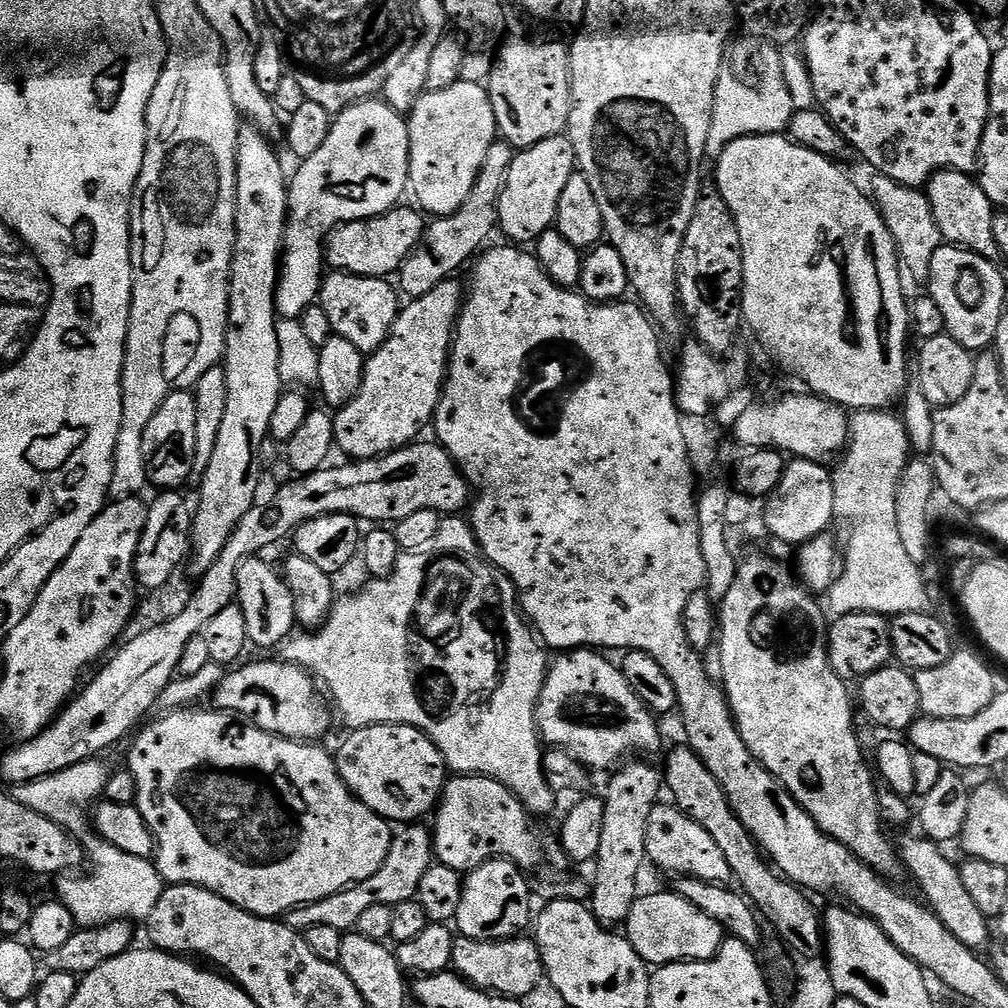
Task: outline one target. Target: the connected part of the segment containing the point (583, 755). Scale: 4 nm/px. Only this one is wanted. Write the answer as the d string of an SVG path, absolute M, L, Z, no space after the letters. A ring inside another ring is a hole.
M578 648L557 655L551 661L548 677L544 680L543 694L536 707L536 723L540 726L543 743L553 749L564 749L589 770L612 770L621 762L635 757L632 756L635 752L656 752L660 748L657 717L651 708L644 705L642 698L634 694L630 682L626 682L623 671L617 665L615 668L604 656L607 655L591 648Z

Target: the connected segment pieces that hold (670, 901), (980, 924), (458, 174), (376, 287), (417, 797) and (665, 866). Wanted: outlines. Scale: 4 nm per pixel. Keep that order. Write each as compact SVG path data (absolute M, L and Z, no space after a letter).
M674 890L637 895L626 921L628 941L649 966L683 964L685 960L708 960L726 939L724 927L710 914L682 898Z
M915 835L904 836L898 840L900 859L907 875L909 877L912 875L916 879L917 886L924 891L923 899L928 907L935 912L936 917L942 922L942 926L946 926L946 930L950 930L950 934L954 934L954 938L958 938L958 942L966 942L966 946L970 946L973 950L984 950L988 939L992 936L991 930L988 929L989 917L984 916L982 910L978 910L977 904L970 899L970 893L967 892L960 877L959 867L955 863L952 865L940 853L943 852L941 845L923 835Z
M460 79L446 90L425 91L412 107L407 122L408 183L410 192L416 195L415 203L425 213L432 212L433 217L454 214L470 198L482 162L486 162L490 146L498 140L487 87Z
M332 270L325 275L320 285L318 306L324 311L326 318L330 318L333 333L347 342L354 342L354 346L358 346L358 350L365 354L377 352L383 346L388 335L392 333L392 327L402 307L401 293L393 285L392 289L388 283L387 279L378 276L355 276L352 272Z
M375 724L357 728L347 734L349 736L341 742L340 749L334 752L336 769L342 782L346 782L349 790L366 806L370 806L374 814L389 822L420 822L425 819L423 816L427 812L429 815L435 809L450 779L450 769L438 746L426 733L409 724Z
M657 803L656 809L650 814L650 822L646 824L646 854L648 860L651 863L656 863L664 872L676 872L677 877L693 876L711 884L724 884L731 881L733 875L730 870L730 862L726 862L722 850L718 850L718 842L714 842L714 838L710 838L710 834L706 834L706 830L702 830L702 826L698 826L698 822L691 820L681 808L676 807L675 803L664 803Z

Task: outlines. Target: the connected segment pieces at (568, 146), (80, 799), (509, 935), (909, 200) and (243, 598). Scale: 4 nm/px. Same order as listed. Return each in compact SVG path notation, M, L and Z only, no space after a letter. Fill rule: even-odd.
M564 134L517 151L498 202L499 231L504 231L512 239L509 241L520 246L528 246L536 241L547 228L555 225L558 198L562 198L562 189L566 182L570 182L577 168L576 151L572 141Z
M100 758L83 760L52 776L17 784L10 792L22 806L50 818L77 837L86 853L87 863L92 863L89 876L72 874L64 878L69 880L61 882L58 894L58 900L70 910L80 928L96 928L107 920L147 921L166 887L152 860L134 858L118 850L118 846L104 840L90 827L90 809L103 797L110 775L110 768L102 761Z
M497 858L487 860L482 866L478 866L473 872L464 876L462 886L462 902L458 906L458 914L454 921L454 928L459 935L471 940L511 940L529 931L534 920L534 908L532 912L532 892L528 889L528 880L525 873L517 864L510 860Z
M884 180L882 186L884 201L879 201L878 207L896 243L896 252L900 255L903 271L909 281L917 280L920 286L927 285L930 278L930 258L934 258L934 254L942 246L932 204L921 189L907 188L893 180Z
M249 558L241 563L236 575L236 600L246 614L246 630L253 645L276 648L293 635L292 628L297 627L294 598L283 575L277 569L275 572L264 558Z

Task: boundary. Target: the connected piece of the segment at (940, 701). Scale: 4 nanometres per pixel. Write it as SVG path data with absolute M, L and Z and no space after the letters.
M953 651L952 656L942 666L915 673L923 715L934 718L974 718L996 697L998 685L988 669L988 664L972 652Z

